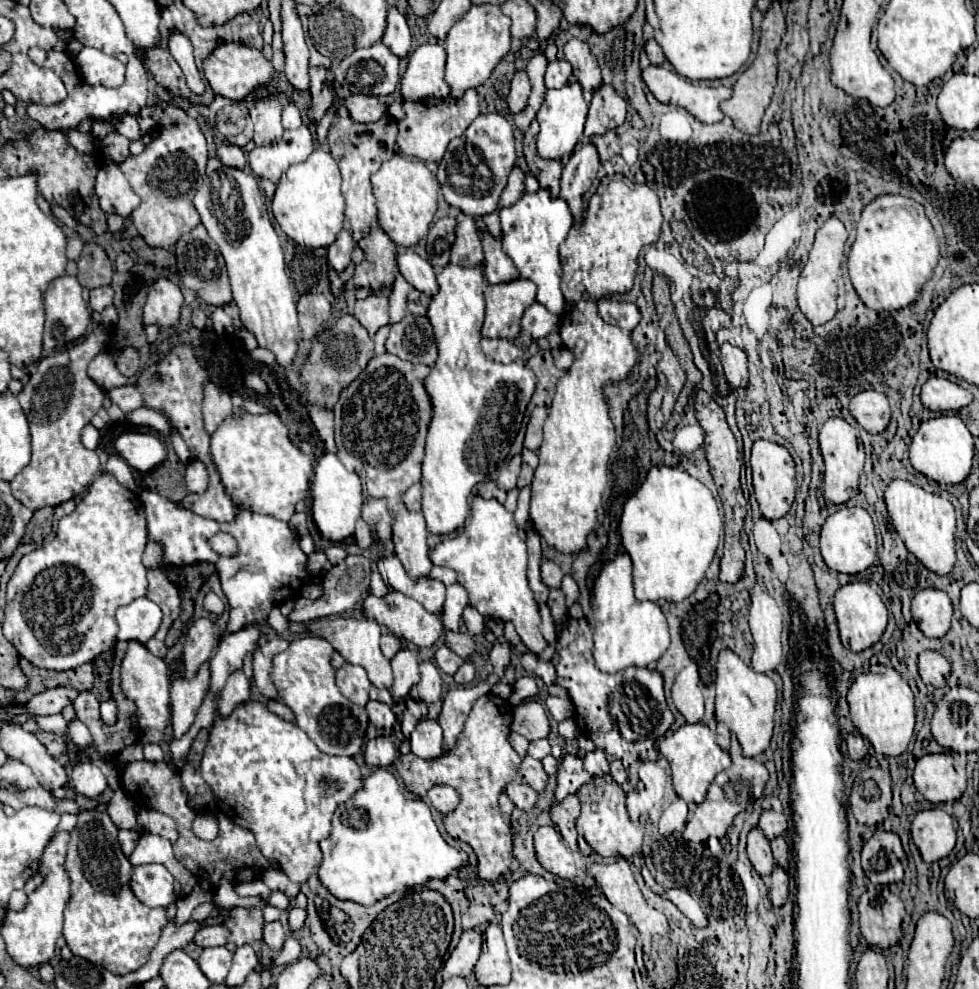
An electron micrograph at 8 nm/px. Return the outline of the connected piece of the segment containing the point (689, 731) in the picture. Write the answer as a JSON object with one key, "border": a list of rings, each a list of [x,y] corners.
{"border":[[[686,723],[678,731],[666,735],[660,745],[660,753],[666,757],[666,761],[672,767],[672,783],[676,793],[686,801],[686,803],[702,803],[704,795],[708,791],[708,785],[716,777],[716,773],[728,769],[732,765],[728,751],[722,751],[716,743],[716,733],[710,731],[708,725],[704,723]]]}

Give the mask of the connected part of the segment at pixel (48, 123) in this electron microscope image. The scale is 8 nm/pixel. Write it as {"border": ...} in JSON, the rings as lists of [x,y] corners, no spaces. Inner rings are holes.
{"border":[[[32,47],[30,49],[32,61],[36,65],[48,67],[54,73],[58,73],[60,79],[62,79],[62,83],[66,85],[68,95],[58,105],[26,105],[28,117],[34,119],[34,121],[38,121],[44,129],[68,131],[68,129],[78,127],[78,123],[84,117],[108,121],[112,117],[112,113],[132,113],[132,115],[138,115],[138,111],[148,103],[148,79],[146,79],[146,69],[142,65],[140,55],[142,55],[142,51],[136,49],[136,53],[132,53],[128,57],[128,63],[126,63],[126,81],[120,87],[110,89],[110,91],[100,91],[100,87],[92,87],[92,85],[84,83],[84,79],[78,75],[78,71],[76,71],[76,67],[72,63],[72,57],[68,57],[64,51],[54,51],[54,49],[52,51],[44,51],[44,49]]]}

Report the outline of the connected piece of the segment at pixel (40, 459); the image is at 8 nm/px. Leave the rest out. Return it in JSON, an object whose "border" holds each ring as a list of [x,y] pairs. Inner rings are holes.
{"border":[[[94,329],[80,343],[74,343],[62,351],[54,351],[36,363],[36,371],[16,395],[30,423],[32,461],[22,473],[14,477],[10,485],[12,495],[32,511],[46,505],[56,507],[82,495],[100,473],[98,455],[96,451],[84,449],[80,443],[80,431],[90,423],[106,399],[106,391],[86,373],[88,363],[100,353],[102,347],[106,347],[106,341],[100,341]]]}

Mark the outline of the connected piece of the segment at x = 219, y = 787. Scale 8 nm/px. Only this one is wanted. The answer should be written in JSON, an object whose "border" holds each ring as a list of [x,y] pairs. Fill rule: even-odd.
{"border":[[[240,703],[240,705],[236,705],[236,709],[234,709],[230,715],[226,715],[226,717],[222,717],[220,711],[216,709],[216,713],[214,713],[214,723],[212,723],[212,729],[210,729],[210,739],[208,739],[208,743],[206,743],[204,757],[202,757],[202,779],[210,785],[214,797],[216,797],[216,807],[222,809],[222,813],[224,813],[228,819],[236,821],[236,825],[240,825],[240,827],[252,831],[254,837],[256,837],[258,849],[262,851],[262,855],[264,855],[266,859],[270,859],[270,861],[276,861],[276,863],[280,865],[280,869],[282,869],[292,881],[296,881],[296,883],[304,883],[304,881],[310,877],[310,873],[316,873],[316,871],[318,871],[318,865],[320,865],[320,861],[322,861],[322,853],[320,853],[318,841],[324,839],[324,837],[328,837],[328,833],[330,833],[330,817],[332,817],[336,805],[342,803],[342,801],[348,801],[348,797],[352,797],[352,793],[356,793],[356,791],[360,789],[360,785],[362,785],[362,773],[360,773],[360,769],[358,769],[358,765],[356,765],[356,761],[354,761],[352,757],[332,757],[332,755],[322,753],[320,749],[316,749],[314,741],[312,741],[296,723],[284,721],[284,719],[278,717],[276,713],[268,711],[268,707],[266,707],[264,703]]]}

